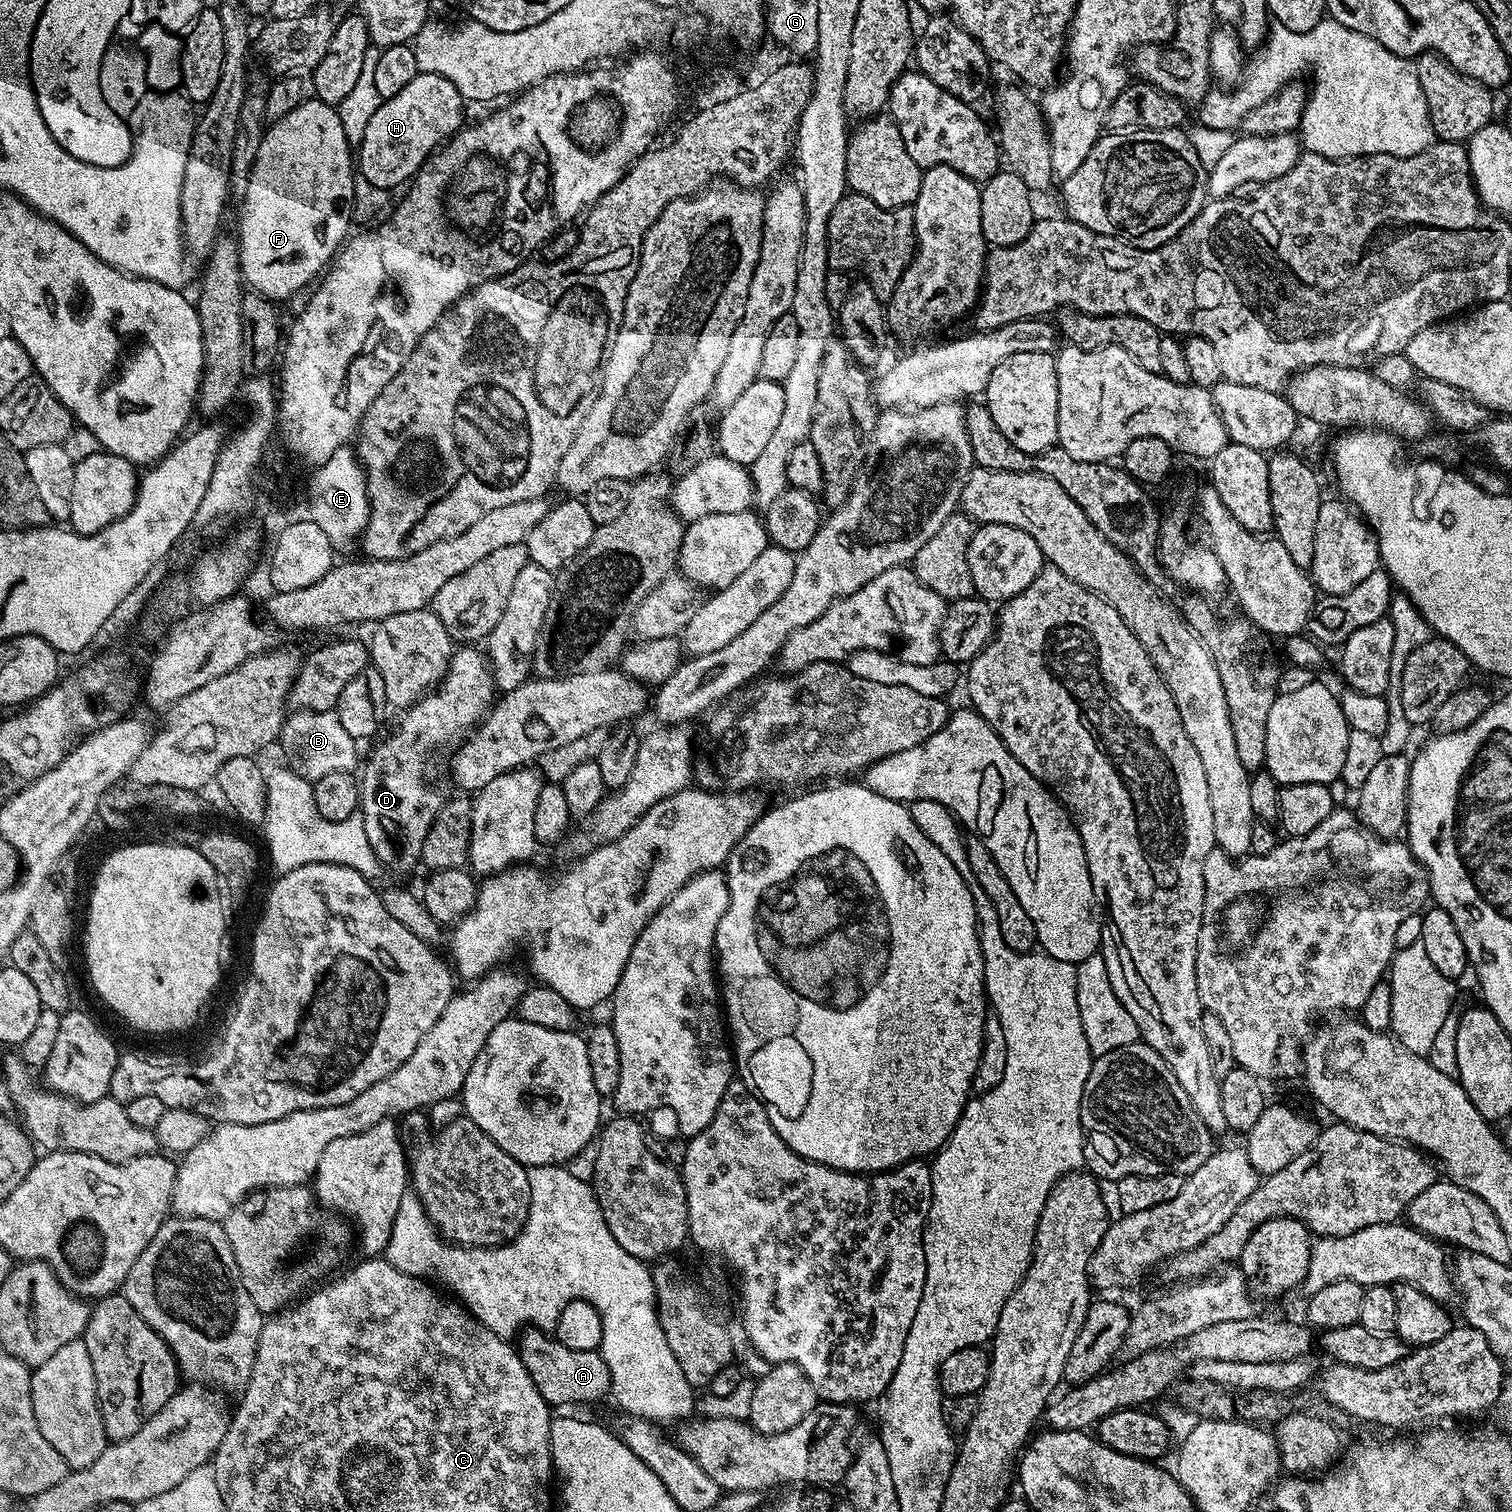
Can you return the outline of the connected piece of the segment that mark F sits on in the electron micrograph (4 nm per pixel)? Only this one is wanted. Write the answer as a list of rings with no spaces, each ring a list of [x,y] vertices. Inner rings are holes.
[[[315,98],[307,100],[302,106],[294,106],[290,114],[275,121],[265,131],[250,174],[250,186],[242,202],[241,208],[244,209],[240,212],[238,239],[244,284],[273,302],[281,302],[299,288],[306,287],[308,283],[311,285],[331,265],[345,243],[349,235],[348,224],[353,223],[354,202],[354,152],[346,138],[346,130],[342,130],[339,111]]]

